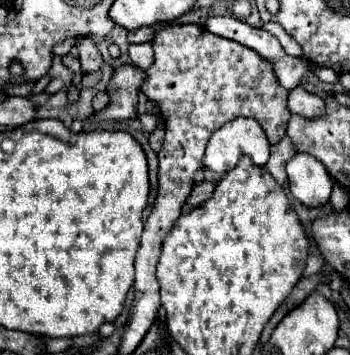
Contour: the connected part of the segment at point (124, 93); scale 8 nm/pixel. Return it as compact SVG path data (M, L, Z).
M132 63L114 69L112 79L106 89L110 95L110 105L102 109L100 113L94 113L94 119L100 123L100 121L112 121L112 119L120 121L120 119L136 117L138 93L146 77L148 77L146 71L138 69Z

